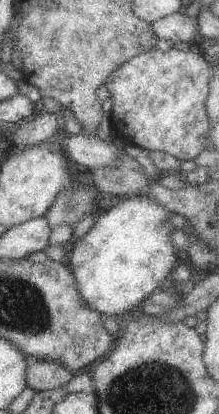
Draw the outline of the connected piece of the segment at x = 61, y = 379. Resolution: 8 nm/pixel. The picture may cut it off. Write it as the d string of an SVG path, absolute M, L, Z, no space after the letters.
M31 360L25 369L25 385L33 392L49 390L64 385L75 376L53 361Z

